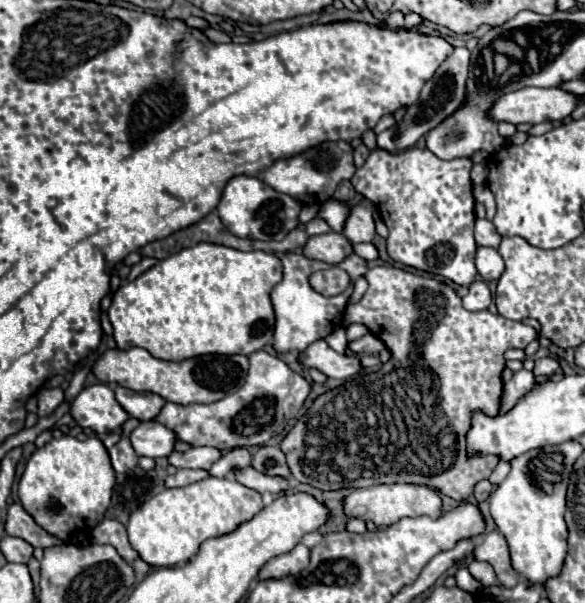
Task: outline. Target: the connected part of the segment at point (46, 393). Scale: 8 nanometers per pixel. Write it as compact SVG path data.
M46 388L38 394L38 416L50 416L64 400L64 392L62 388Z

